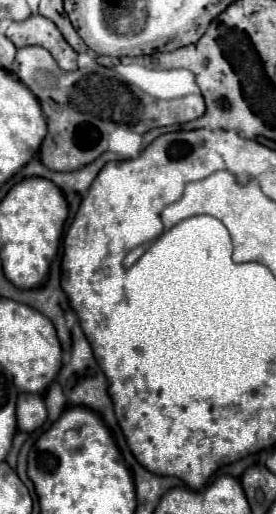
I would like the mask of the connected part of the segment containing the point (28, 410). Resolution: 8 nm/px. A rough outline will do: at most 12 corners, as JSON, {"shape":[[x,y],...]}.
{"shape":[[20,393],[18,429],[32,433],[48,417],[44,399]]}

